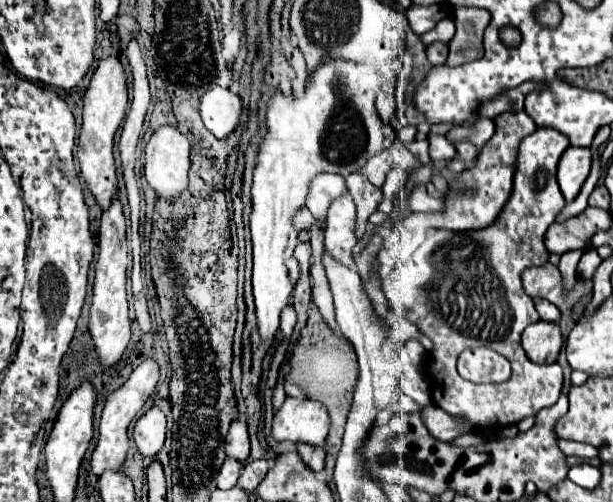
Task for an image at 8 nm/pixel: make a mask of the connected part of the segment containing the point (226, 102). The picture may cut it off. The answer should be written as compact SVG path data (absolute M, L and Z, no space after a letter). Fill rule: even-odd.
M213 86L201 96L199 114L207 130L211 130L217 138L225 138L235 130L239 122L241 98L227 88Z

